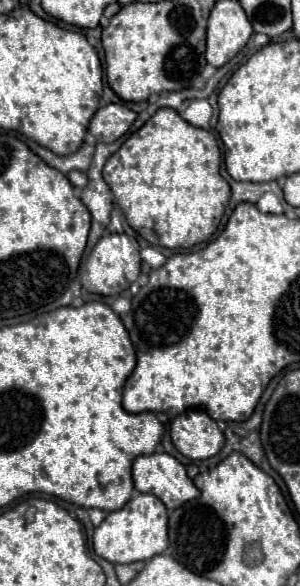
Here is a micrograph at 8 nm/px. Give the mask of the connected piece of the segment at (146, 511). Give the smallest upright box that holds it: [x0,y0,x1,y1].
[93,494,167,564]

